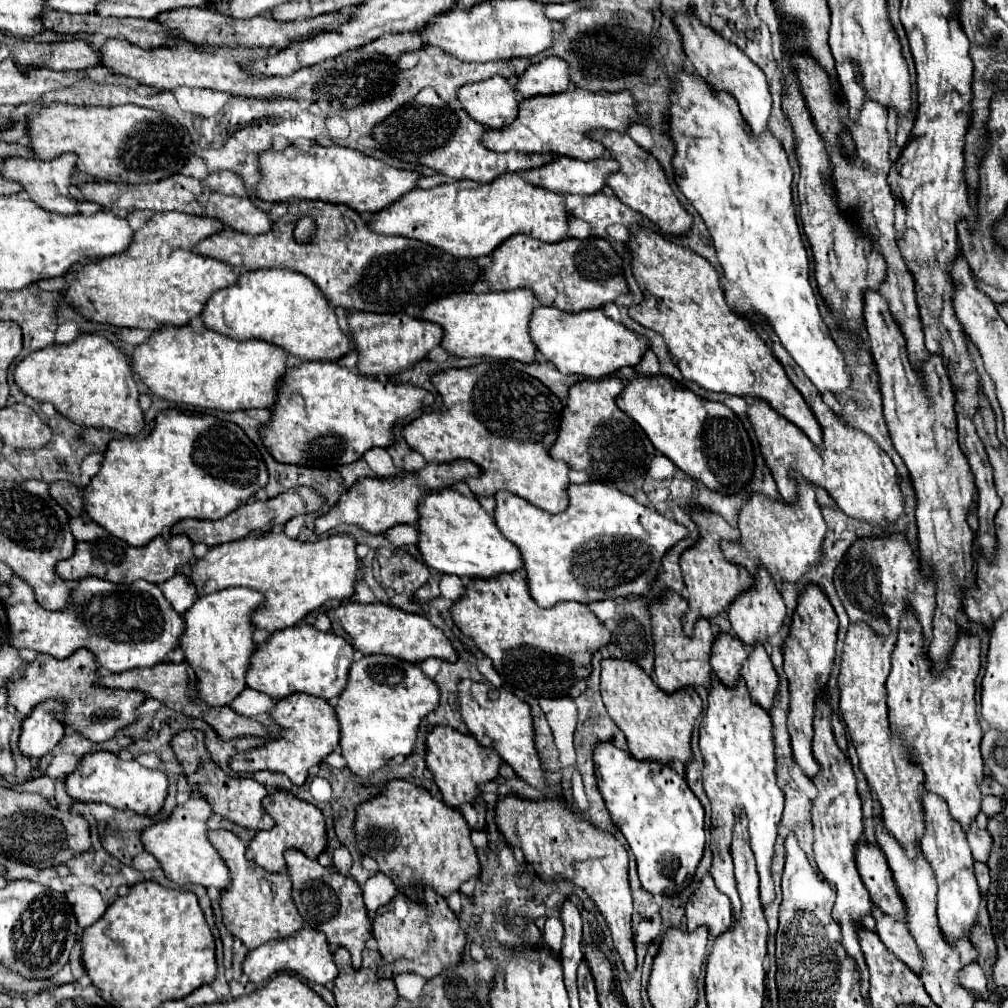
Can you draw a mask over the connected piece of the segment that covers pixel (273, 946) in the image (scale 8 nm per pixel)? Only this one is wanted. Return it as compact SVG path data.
M302 929L302 933L298 933L298 937L270 941L270 943L250 951L244 959L242 969L250 981L264 981L264 979L268 979L268 975L274 975L274 973L286 971L286 969L302 975L308 981L320 983L320 985L326 985L338 977L338 967L334 965L332 953L328 949L326 935L318 929Z

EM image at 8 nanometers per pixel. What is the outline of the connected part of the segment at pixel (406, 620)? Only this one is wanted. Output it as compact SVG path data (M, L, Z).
M342 603L332 609L332 613L338 617L342 623L344 631L352 637L352 645L362 651L364 655L392 655L392 657L402 657L404 661L410 663L420 663L430 657L442 659L442 661L458 661L456 649L448 641L442 629L434 627L426 617L406 613L398 607L390 607L384 603L372 603L372 605L362 605L362 603Z

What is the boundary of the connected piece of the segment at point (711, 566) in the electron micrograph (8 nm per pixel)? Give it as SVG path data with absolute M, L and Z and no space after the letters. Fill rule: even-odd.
M704 509L694 511L694 521L700 527L700 541L698 541L698 545L686 549L680 557L684 583L686 583L686 589L690 593L690 597L688 597L690 611L684 617L684 633L688 637L692 637L692 633L694 633L696 619L718 617L722 611L726 611L732 605L732 601L736 601L742 593L746 593L754 587L754 579L746 573L746 569L738 569L738 565L732 565L730 561L726 561L726 557L720 549L722 539L738 541L740 531L736 527L730 527L720 515L714 515L714 513L704 511Z

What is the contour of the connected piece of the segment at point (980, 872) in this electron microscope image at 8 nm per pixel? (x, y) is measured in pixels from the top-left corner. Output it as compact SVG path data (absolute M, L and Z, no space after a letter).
M974 863L974 869L976 869L978 887L980 887L982 895L988 897L988 893L990 893L990 873L988 873L988 865L986 863Z

